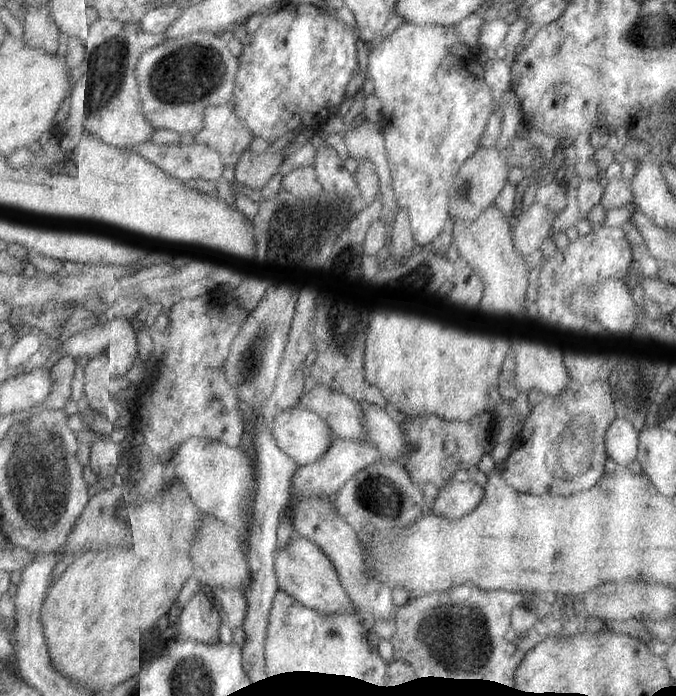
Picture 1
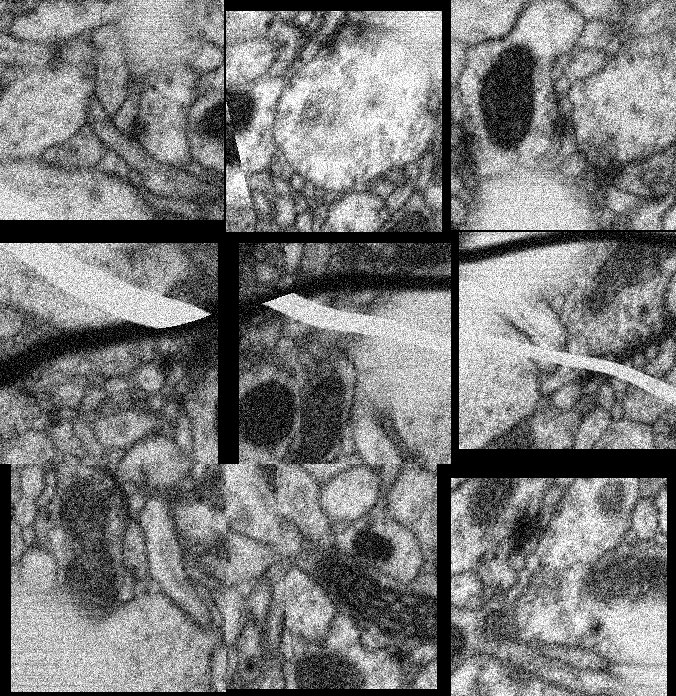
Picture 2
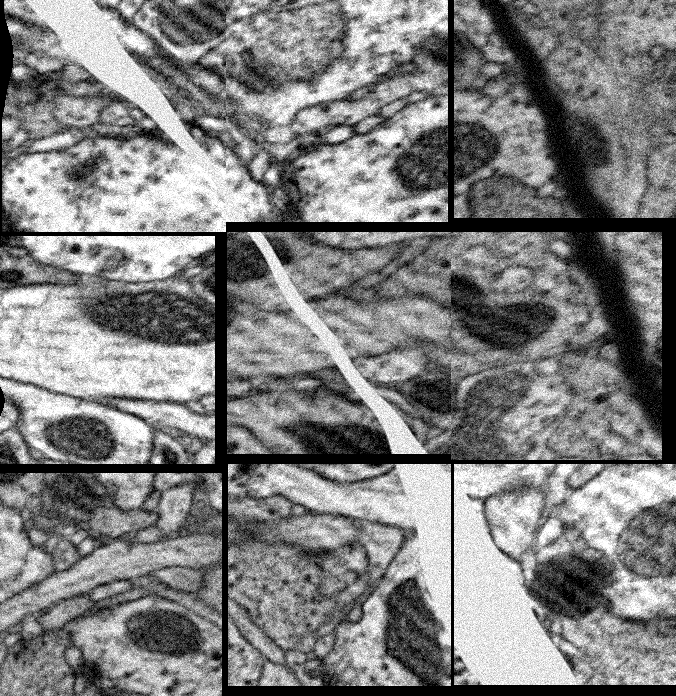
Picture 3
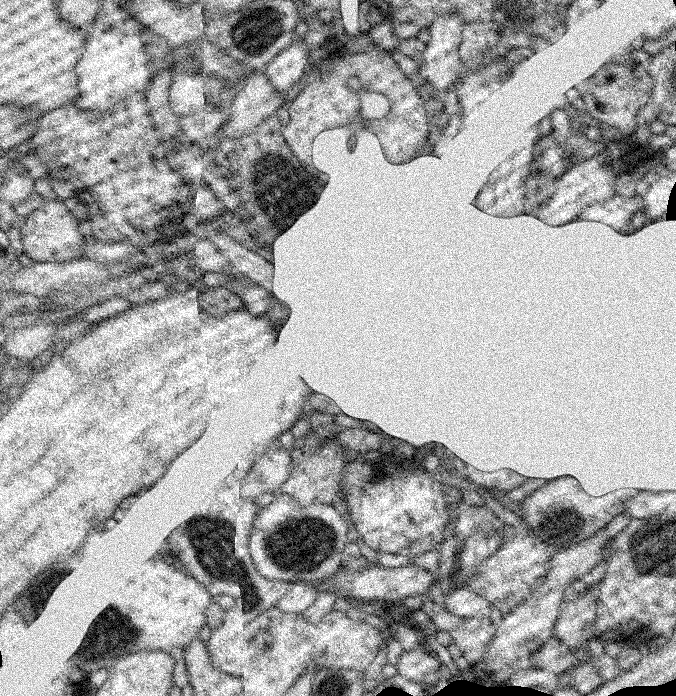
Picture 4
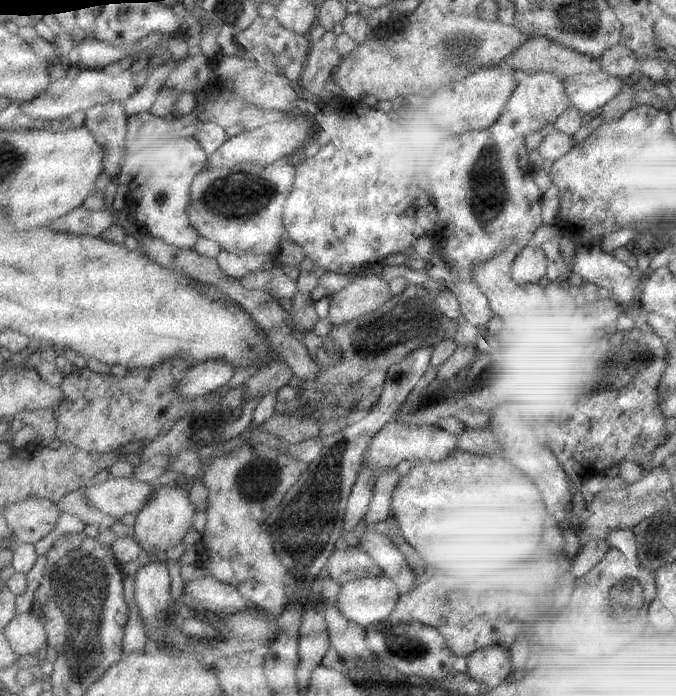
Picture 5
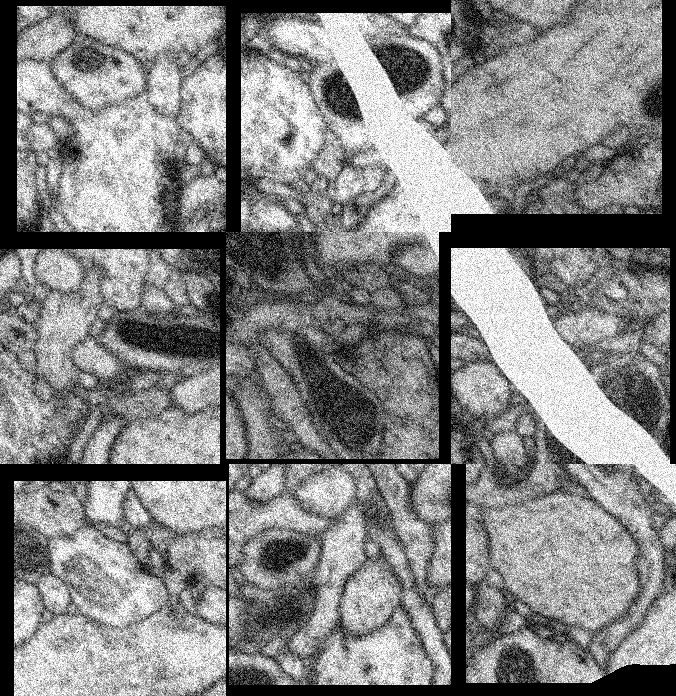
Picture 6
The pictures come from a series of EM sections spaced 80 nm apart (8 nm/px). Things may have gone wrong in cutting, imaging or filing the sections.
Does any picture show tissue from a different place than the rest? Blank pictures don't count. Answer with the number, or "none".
3

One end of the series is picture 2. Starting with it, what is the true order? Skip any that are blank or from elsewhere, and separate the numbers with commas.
2, 5, 6, 1, 4

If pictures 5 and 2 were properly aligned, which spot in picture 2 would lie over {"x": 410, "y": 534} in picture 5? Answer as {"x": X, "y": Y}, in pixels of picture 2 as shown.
{"x": 412, "y": 440}

